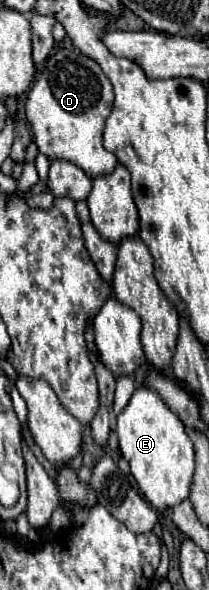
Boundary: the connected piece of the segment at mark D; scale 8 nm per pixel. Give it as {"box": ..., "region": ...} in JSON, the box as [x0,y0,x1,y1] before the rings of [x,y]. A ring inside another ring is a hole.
{"box":[25,39,117,179],"region":[[[65,39],[57,47],[57,53],[53,53],[41,65],[39,75],[25,99],[25,117],[31,125],[31,133],[33,133],[35,141],[39,145],[39,153],[43,153],[47,159],[75,163],[93,179],[93,177],[99,177],[101,173],[111,173],[117,167],[117,157],[113,153],[105,151],[105,147],[101,143],[105,119],[109,117],[111,107],[113,107],[113,87],[111,87],[111,81],[107,79],[107,75],[101,71],[101,67],[91,57],[87,57],[79,49],[71,47],[69,41]]]}

